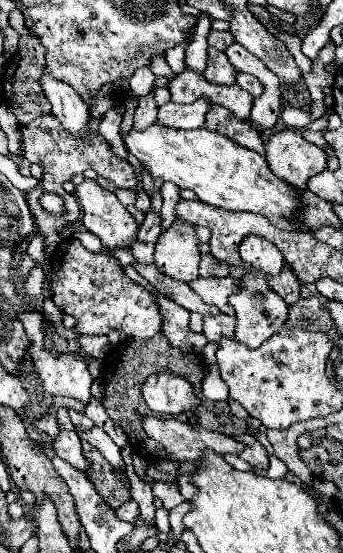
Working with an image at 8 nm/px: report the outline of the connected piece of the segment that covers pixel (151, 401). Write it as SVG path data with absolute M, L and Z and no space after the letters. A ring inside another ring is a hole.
M166 372L152 374L142 388L142 396L148 408L158 416L176 416L198 406L198 398L194 396L190 382Z

